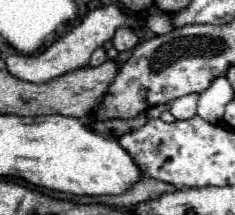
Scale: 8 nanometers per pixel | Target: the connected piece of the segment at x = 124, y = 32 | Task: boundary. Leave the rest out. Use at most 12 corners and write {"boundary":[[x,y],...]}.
{"boundary":[[126,27],[118,29],[112,45],[118,53],[134,49],[138,35]]}

